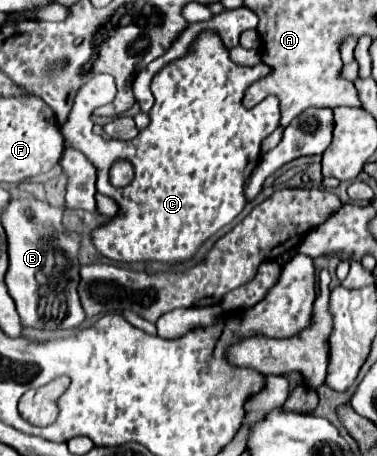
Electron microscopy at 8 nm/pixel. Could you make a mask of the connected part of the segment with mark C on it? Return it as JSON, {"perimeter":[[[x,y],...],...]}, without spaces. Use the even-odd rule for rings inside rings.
{"perimeter":[[[202,32],[200,38],[196,40],[196,44],[192,46],[192,50],[190,50],[188,56],[184,56],[184,58],[180,58],[180,60],[168,64],[162,72],[158,72],[158,74],[154,76],[154,80],[152,80],[152,94],[154,94],[154,98],[156,98],[156,104],[154,104],[154,108],[150,110],[150,120],[152,120],[152,122],[150,122],[148,128],[144,128],[144,130],[142,130],[134,140],[130,140],[130,142],[104,140],[102,136],[98,136],[98,134],[92,132],[92,120],[90,120],[90,116],[82,116],[82,114],[80,114],[83,112],[92,114],[96,108],[111,103],[114,100],[117,93],[114,78],[108,74],[97,74],[88,80],[88,84],[84,84],[84,86],[78,90],[76,98],[74,98],[74,106],[72,106],[72,110],[70,110],[70,116],[68,116],[66,124],[62,126],[62,134],[64,134],[66,140],[72,142],[72,146],[74,146],[76,150],[80,150],[80,152],[98,168],[98,184],[96,184],[98,192],[102,192],[102,194],[114,198],[114,200],[120,204],[120,216],[116,216],[112,222],[108,222],[106,226],[102,226],[102,228],[98,228],[98,230],[92,232],[94,246],[96,246],[96,250],[98,250],[102,256],[112,258],[112,260],[116,260],[116,262],[148,262],[148,260],[178,262],[178,260],[188,260],[188,258],[204,244],[206,238],[210,238],[210,236],[212,236],[214,232],[218,232],[220,228],[228,226],[228,224],[242,212],[242,208],[246,206],[244,182],[246,182],[246,178],[252,174],[252,170],[256,168],[256,164],[258,164],[258,160],[260,160],[260,144],[262,144],[262,140],[278,128],[278,120],[280,120],[279,101],[275,96],[266,97],[260,104],[256,104],[256,106],[250,108],[250,110],[242,106],[242,98],[244,98],[246,88],[248,88],[254,80],[264,78],[268,72],[270,72],[270,68],[264,66],[264,64],[256,64],[256,66],[238,66],[238,64],[234,64],[234,62],[230,60],[230,56],[228,56],[228,50],[220,44],[220,38],[218,38],[214,32]],[[118,158],[130,160],[132,166],[134,166],[134,170],[136,170],[134,180],[132,180],[128,186],[124,186],[124,188],[114,188],[114,186],[110,184],[110,180],[108,180],[108,170],[110,170],[110,166],[114,164],[114,160],[118,160]]]}

